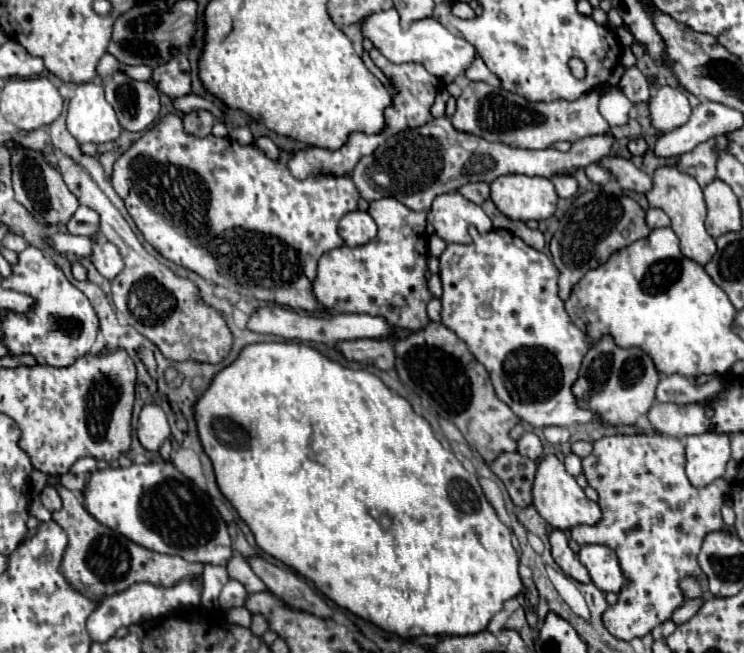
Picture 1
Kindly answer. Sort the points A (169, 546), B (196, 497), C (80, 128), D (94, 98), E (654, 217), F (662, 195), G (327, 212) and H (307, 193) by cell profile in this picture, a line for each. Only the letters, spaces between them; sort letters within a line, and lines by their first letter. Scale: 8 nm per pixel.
A B
C D
E
F
G H

